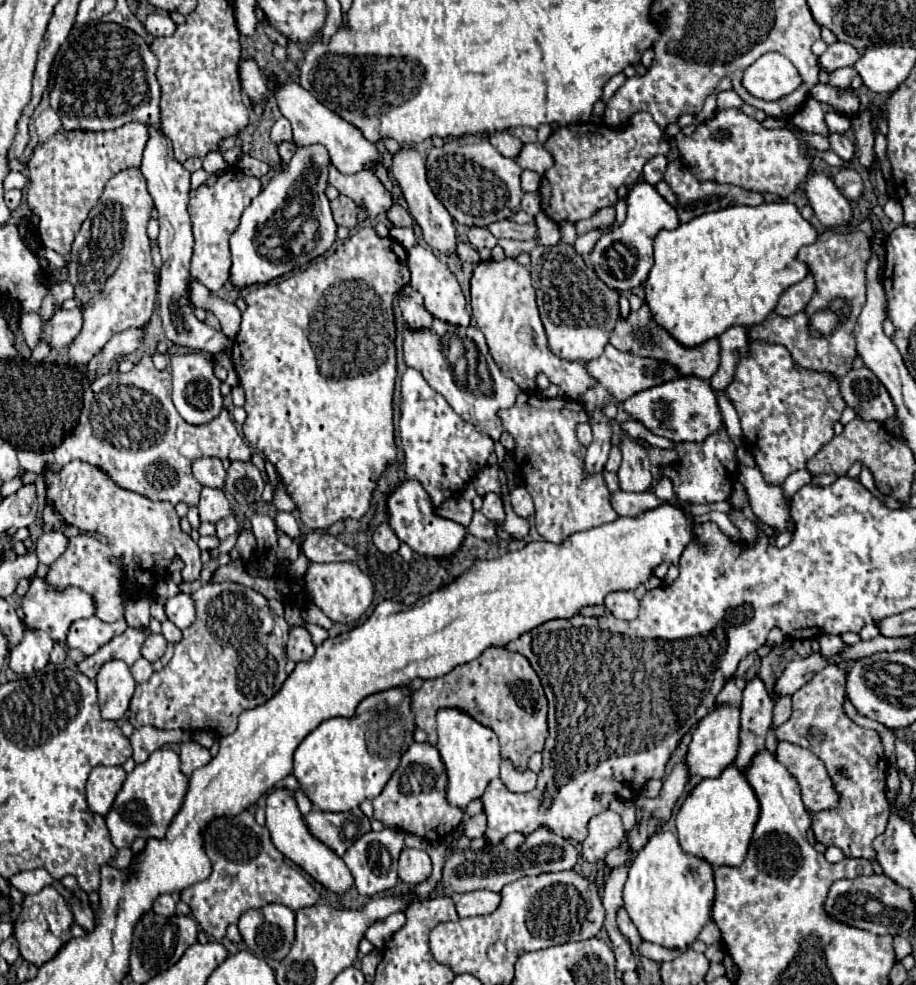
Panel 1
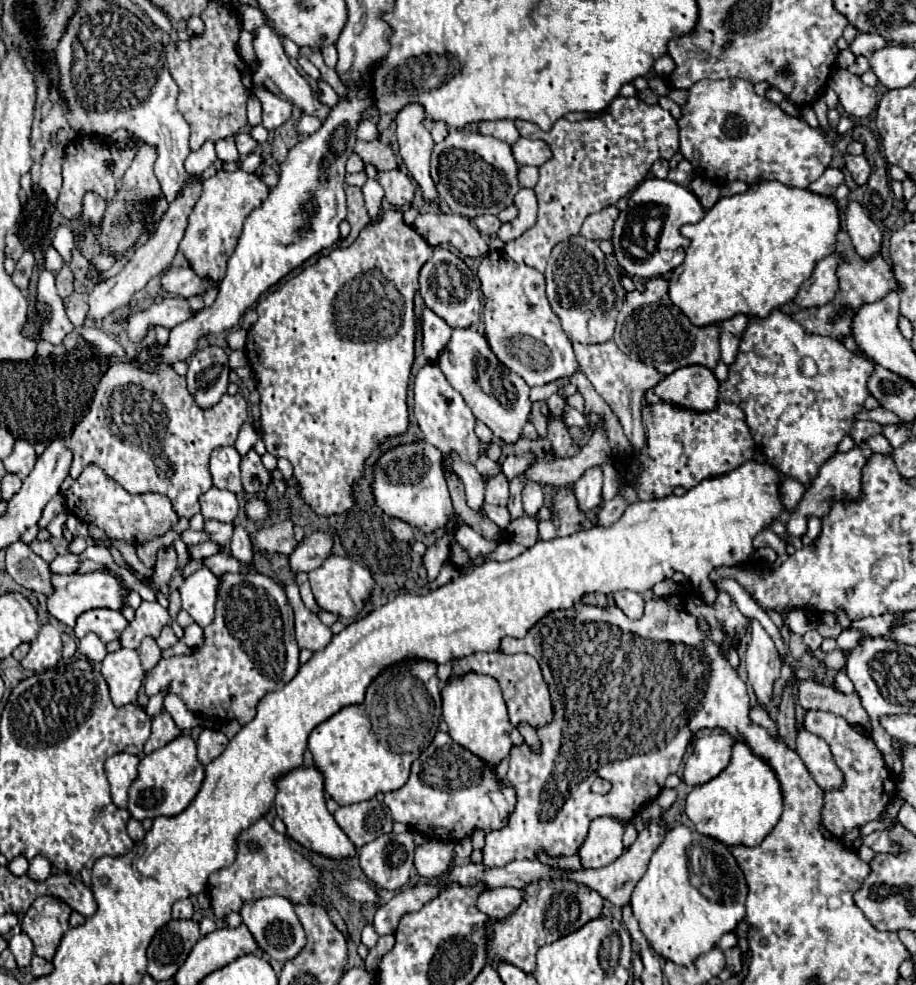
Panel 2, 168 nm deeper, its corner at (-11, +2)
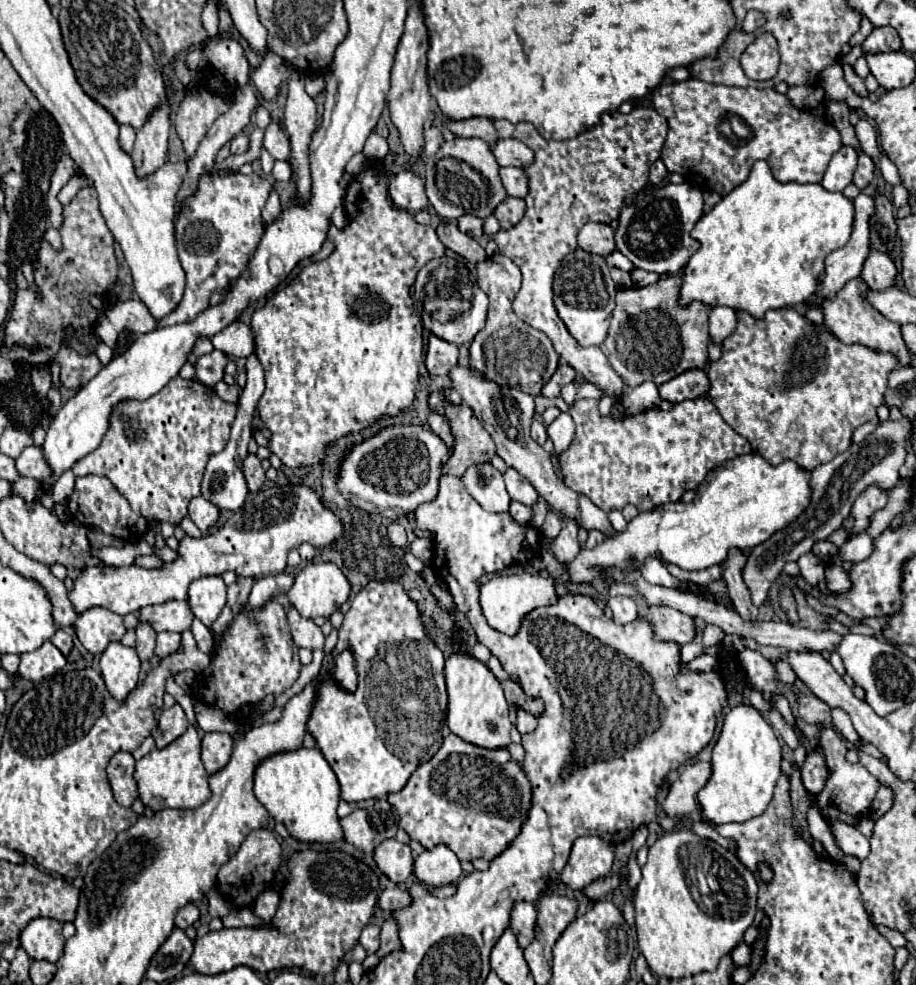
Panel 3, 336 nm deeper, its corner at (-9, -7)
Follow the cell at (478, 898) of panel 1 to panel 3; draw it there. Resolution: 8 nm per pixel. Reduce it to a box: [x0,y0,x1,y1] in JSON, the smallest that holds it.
[510,901,536,947]

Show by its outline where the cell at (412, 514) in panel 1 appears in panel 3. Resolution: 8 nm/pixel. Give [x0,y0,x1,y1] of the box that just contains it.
[338,425,448,521]

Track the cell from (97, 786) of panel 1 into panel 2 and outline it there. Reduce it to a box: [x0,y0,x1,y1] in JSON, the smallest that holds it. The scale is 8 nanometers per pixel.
[106,754,138,808]

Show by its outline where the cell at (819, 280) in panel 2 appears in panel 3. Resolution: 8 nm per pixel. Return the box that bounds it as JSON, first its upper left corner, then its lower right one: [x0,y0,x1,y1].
[812,193,876,305]

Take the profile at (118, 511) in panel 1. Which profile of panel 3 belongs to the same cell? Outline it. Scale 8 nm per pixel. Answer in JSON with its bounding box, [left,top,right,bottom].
[68,475,148,539]

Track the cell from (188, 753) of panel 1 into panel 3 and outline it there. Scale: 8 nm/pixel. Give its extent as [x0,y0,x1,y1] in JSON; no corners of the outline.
[202,733,234,775]

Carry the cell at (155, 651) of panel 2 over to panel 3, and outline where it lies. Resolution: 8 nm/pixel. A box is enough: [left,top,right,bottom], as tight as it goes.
[136,621,156,661]

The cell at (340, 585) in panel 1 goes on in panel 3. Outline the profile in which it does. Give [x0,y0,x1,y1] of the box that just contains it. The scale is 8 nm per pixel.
[288,563,350,619]

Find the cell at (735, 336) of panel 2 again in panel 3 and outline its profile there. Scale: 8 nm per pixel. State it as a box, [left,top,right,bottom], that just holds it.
[708,307,736,343]

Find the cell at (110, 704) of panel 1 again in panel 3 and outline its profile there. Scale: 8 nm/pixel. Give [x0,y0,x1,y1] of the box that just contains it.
[100,641,140,701]

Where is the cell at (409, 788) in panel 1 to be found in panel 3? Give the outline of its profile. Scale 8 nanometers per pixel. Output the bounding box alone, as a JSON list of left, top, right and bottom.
[388,733,532,861]

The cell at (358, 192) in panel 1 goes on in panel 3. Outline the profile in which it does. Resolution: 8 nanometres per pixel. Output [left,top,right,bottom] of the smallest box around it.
[388,171,428,213]

